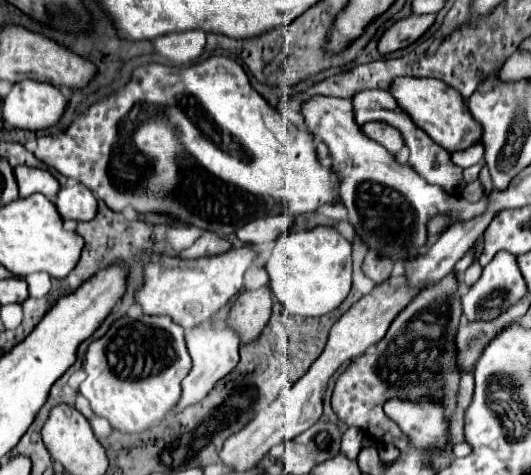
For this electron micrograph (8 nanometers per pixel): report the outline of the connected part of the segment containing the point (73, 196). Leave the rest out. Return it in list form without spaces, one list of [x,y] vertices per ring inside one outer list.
[[[68,182],[56,196],[56,208],[64,220],[92,220],[96,214],[96,198],[80,182]]]

